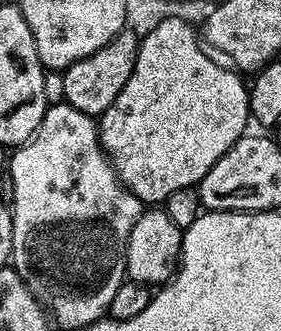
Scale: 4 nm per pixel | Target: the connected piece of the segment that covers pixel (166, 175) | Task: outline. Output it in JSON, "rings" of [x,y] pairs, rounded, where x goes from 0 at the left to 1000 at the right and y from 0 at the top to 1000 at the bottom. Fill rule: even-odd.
{"rings":[[[601,51],[580,57],[573,69],[530,103],[498,115],[502,139],[488,157],[480,178],[480,215],[466,215],[466,239],[452,239],[452,254],[438,260],[438,275],[423,275],[423,290],[409,299],[409,311],[395,311],[395,323],[381,323],[381,335],[363,341],[352,356],[352,399],[359,405],[359,444],[374,465],[388,471],[388,489],[402,495],[402,514],[416,523],[416,544],[466,574],[484,595],[509,613],[580,613],[594,601],[594,589],[609,589],[609,577],[651,577],[712,559],[722,529],[737,529],[737,517],[751,517],[751,505],[765,505],[765,492],[794,465],[804,462],[858,414],[875,411],[879,390],[872,375],[890,375],[886,350],[886,257],[865,242],[854,218],[833,215],[826,205],[797,208],[769,169],[740,172],[733,139],[722,133],[719,115],[708,109],[705,91],[687,76],[655,66],[651,57]]]}

